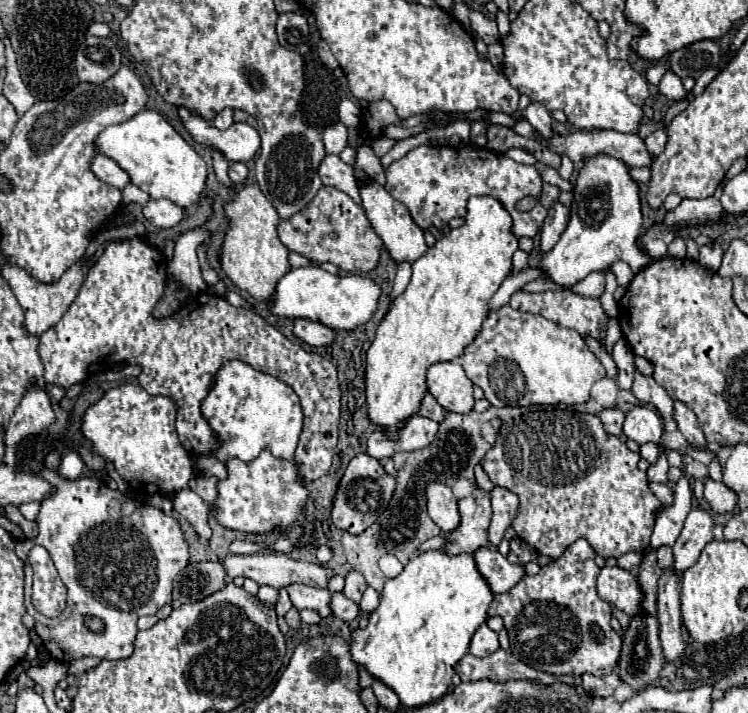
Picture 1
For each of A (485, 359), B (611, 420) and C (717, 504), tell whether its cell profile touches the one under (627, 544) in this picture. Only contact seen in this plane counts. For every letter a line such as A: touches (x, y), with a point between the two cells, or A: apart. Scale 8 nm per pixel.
A: touches (556, 405)
B: touches (604, 428)
C: apart

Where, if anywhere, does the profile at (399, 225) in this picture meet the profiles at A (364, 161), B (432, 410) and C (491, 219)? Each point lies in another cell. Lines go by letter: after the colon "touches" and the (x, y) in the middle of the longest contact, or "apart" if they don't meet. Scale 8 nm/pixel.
A: touches (376, 181)
B: apart
C: touches (420, 256)

